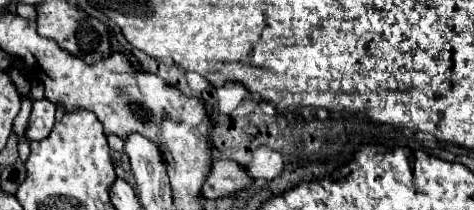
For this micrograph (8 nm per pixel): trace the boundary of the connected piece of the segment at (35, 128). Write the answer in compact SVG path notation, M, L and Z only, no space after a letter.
M34 100L32 102L32 114L24 132L26 140L42 140L50 134L50 128L54 126L54 104L50 100Z

